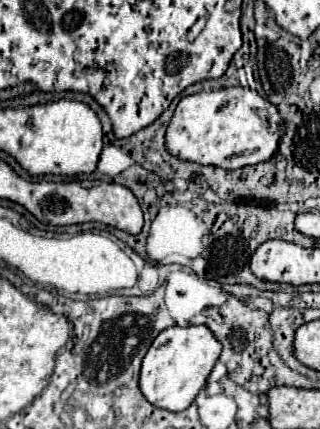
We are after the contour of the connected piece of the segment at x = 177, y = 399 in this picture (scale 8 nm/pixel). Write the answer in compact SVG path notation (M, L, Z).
M172 326L162 330L152 346L148 348L142 370L140 370L140 390L150 404L156 408L180 412L186 410L204 388L206 378L210 376L218 356L222 352L222 344L214 338L208 326Z

